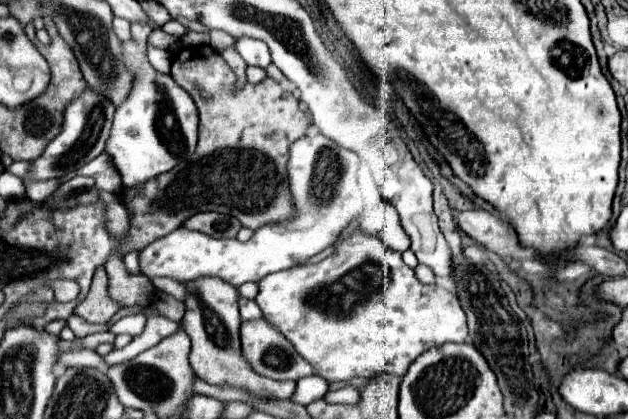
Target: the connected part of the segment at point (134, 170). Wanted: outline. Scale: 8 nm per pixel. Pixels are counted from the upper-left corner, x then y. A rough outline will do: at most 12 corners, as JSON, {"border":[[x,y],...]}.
{"border":[[130,24],[130,98],[106,142],[122,188],[190,158],[198,110]]}

